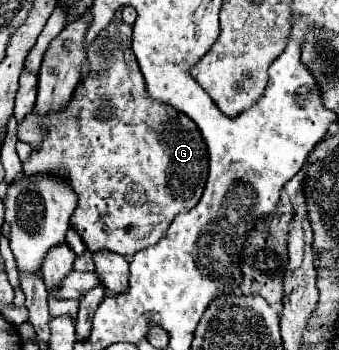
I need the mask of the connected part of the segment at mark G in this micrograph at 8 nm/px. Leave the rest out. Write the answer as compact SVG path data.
M110 22L90 44L88 60L90 76L78 84L74 100L70 100L70 108L64 108L58 116L50 116L50 120L46 120L48 134L44 136L42 126L34 120L34 112L30 112L30 116L18 124L18 138L36 148L34 156L24 164L26 176L56 176L72 186L78 196L78 206L70 218L70 226L80 234L86 248L94 252L94 264L96 272L102 276L102 284L108 290L122 294L128 290L126 258L146 246L158 244L158 240L166 236L172 220L198 204L208 176L208 156L196 124L182 116L182 112L178 114L174 108L166 108L164 104L150 100L142 90L142 72L132 52L130 24Z

